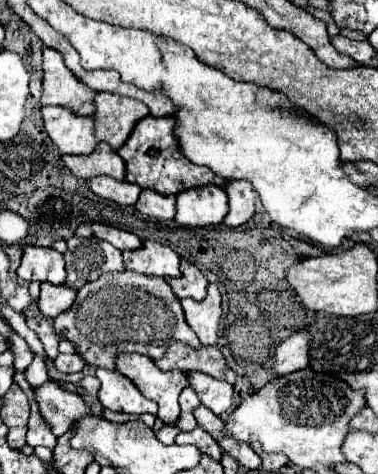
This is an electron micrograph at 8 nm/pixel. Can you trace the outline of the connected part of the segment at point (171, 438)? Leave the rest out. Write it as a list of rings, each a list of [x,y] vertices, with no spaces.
[[[164,425],[156,434],[156,437],[164,445],[172,445],[180,432],[180,429],[175,425]]]

